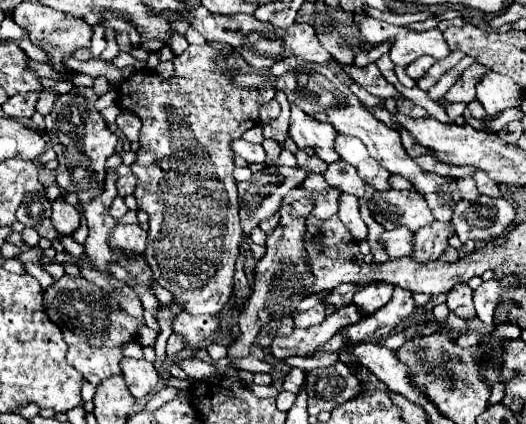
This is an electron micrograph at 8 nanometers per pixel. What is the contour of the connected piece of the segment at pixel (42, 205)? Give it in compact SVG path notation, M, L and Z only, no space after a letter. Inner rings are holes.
M40 189L40 193L28 193L24 195L24 201L20 203L16 217L20 223L24 223L26 227L32 227L40 233L40 237L46 239L56 239L60 237L52 225L52 201L46 197L46 191Z

